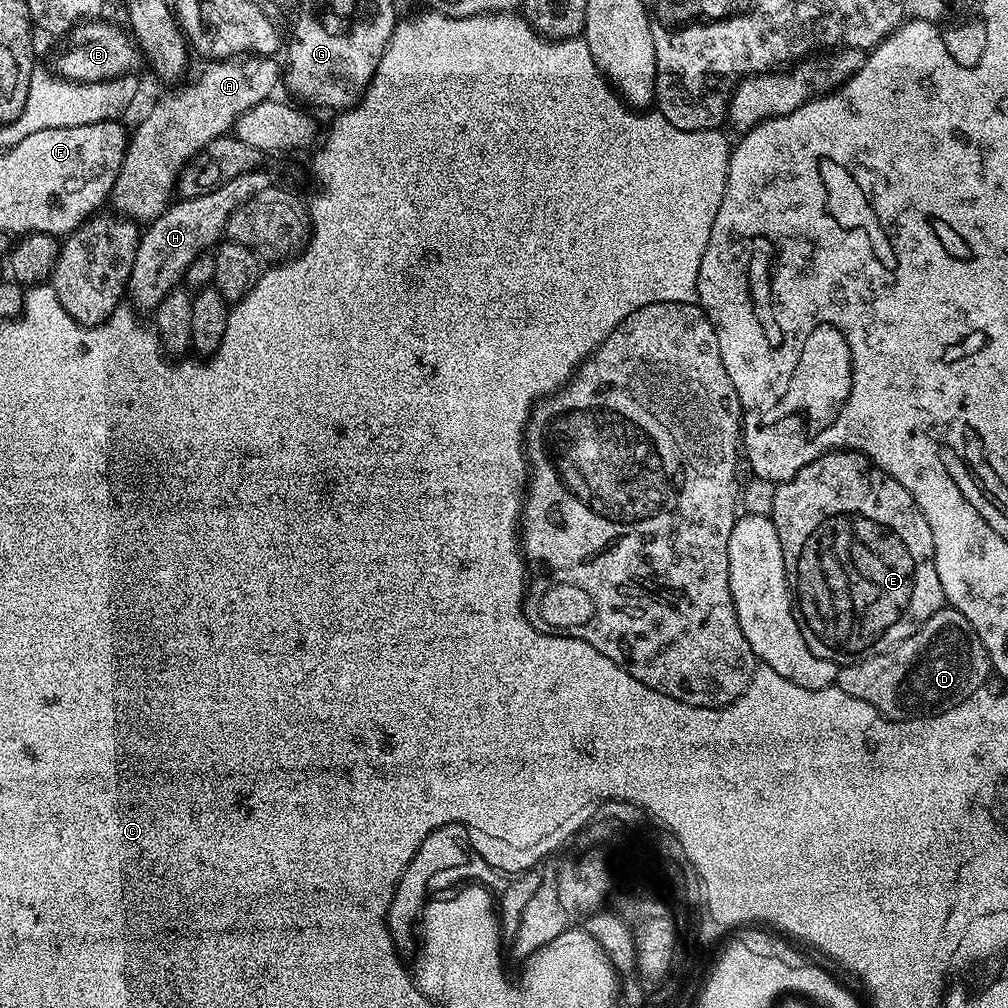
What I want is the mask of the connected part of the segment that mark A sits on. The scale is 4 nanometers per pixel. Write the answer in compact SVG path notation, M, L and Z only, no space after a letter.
M245 54L230 60L209 60L203 65L205 68L189 84L181 83L176 86L181 88L176 88L173 92L165 91L154 106L154 110L135 125L136 129L134 127L131 129L122 170L112 187L110 204L116 207L113 209L119 215L127 216L129 220L137 222L157 220L173 199L176 179L188 162L219 136L229 135L238 117L246 110L258 106L275 93L272 91L275 90L276 84L278 88L282 80L282 68L281 65L276 65L276 62L271 56L255 54Z

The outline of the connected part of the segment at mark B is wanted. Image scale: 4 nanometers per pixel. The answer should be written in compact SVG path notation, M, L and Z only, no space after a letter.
M107 19L85 20L67 33L64 49L56 56L55 71L65 80L78 80L81 84L93 84L99 80L112 80L116 76L126 76L133 71L136 63L141 63L140 49L135 40L123 27L115 28Z

